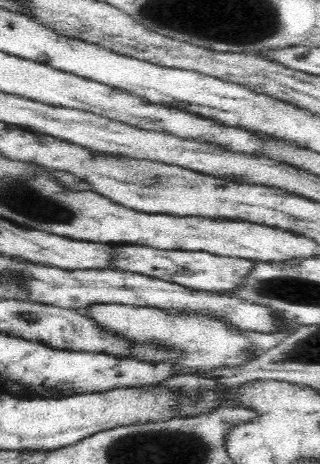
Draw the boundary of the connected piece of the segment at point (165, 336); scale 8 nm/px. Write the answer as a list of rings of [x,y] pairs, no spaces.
[[[122,304],[90,305],[88,317],[101,328],[116,332],[135,344],[162,344],[165,348],[176,348],[184,355],[176,362],[183,370],[211,370],[217,366],[239,366],[247,360],[247,350],[255,351],[249,340],[239,331],[227,329],[219,319],[205,315],[169,315],[164,310],[151,307],[132,307]]]

